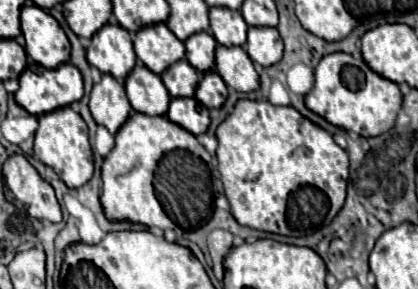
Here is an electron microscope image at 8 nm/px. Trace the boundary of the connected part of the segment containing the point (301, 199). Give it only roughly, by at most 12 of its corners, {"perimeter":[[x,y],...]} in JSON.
{"perimeter":[[294,107],[216,129],[240,225],[304,237],[344,207],[348,155]]}

